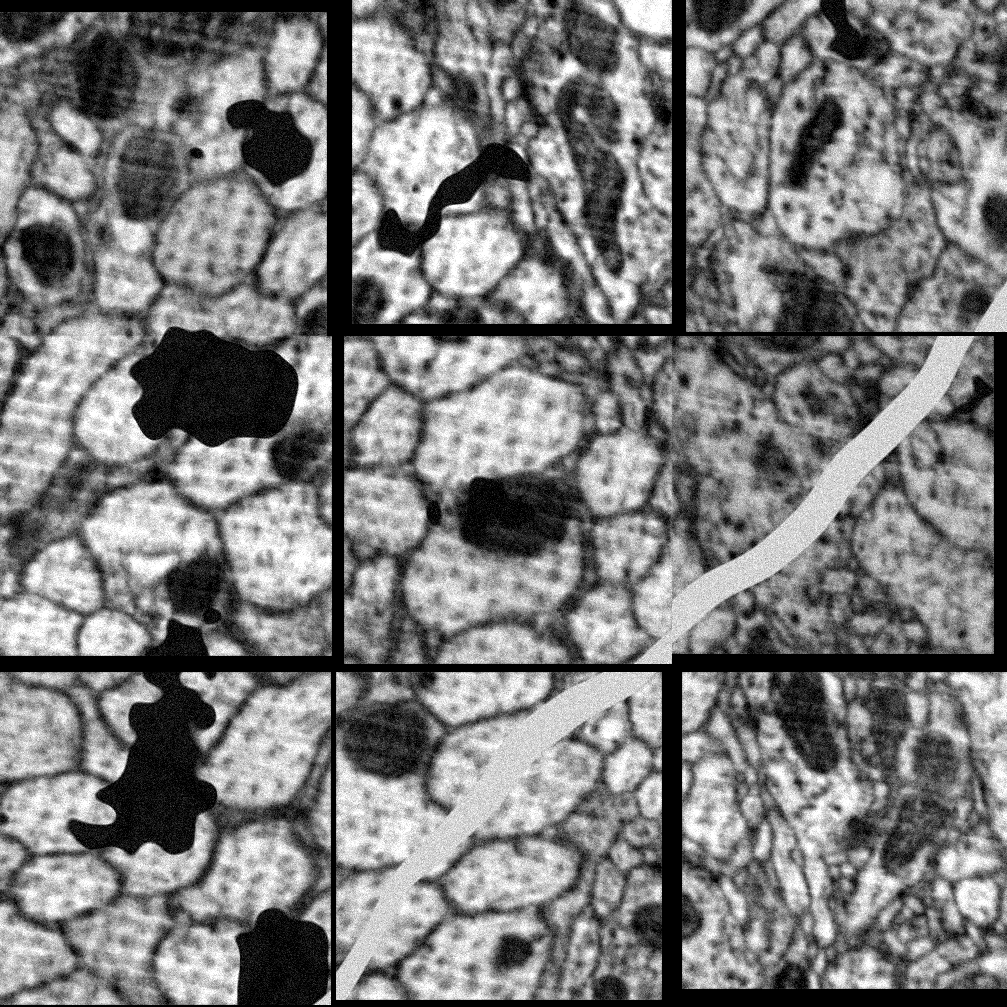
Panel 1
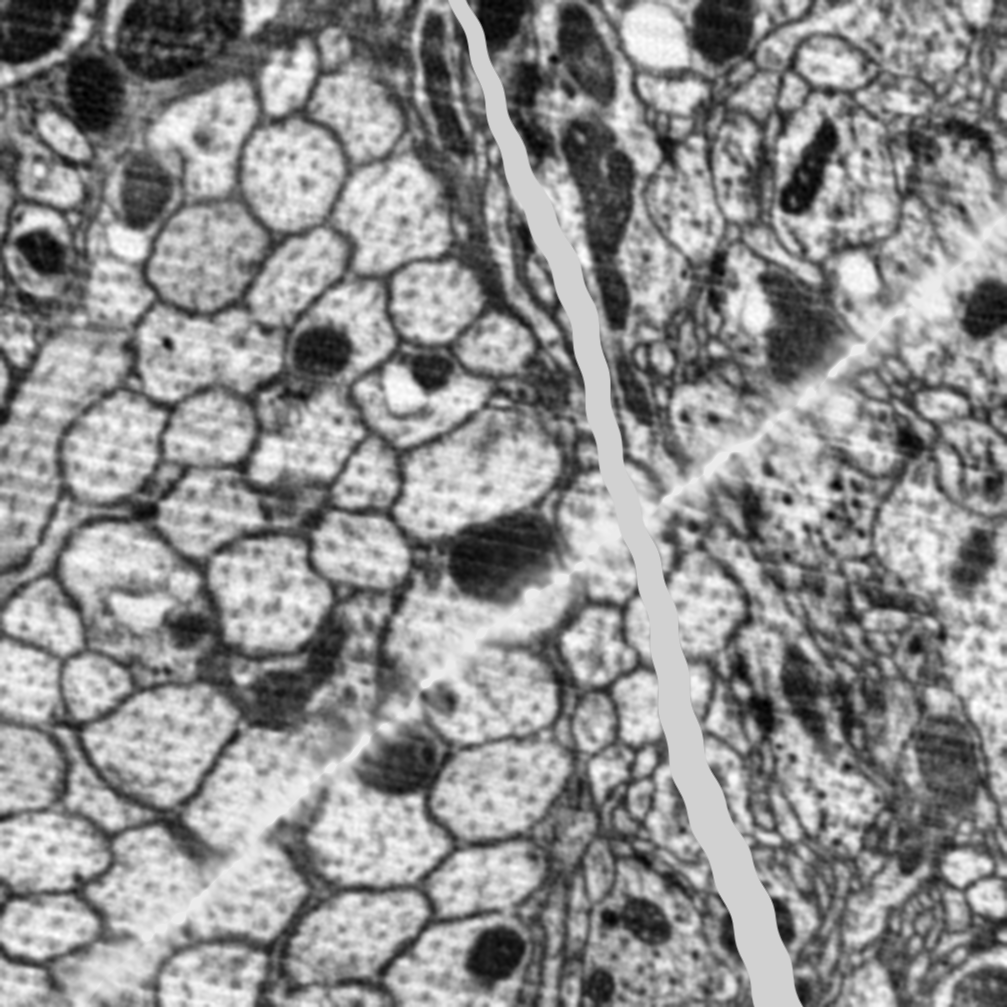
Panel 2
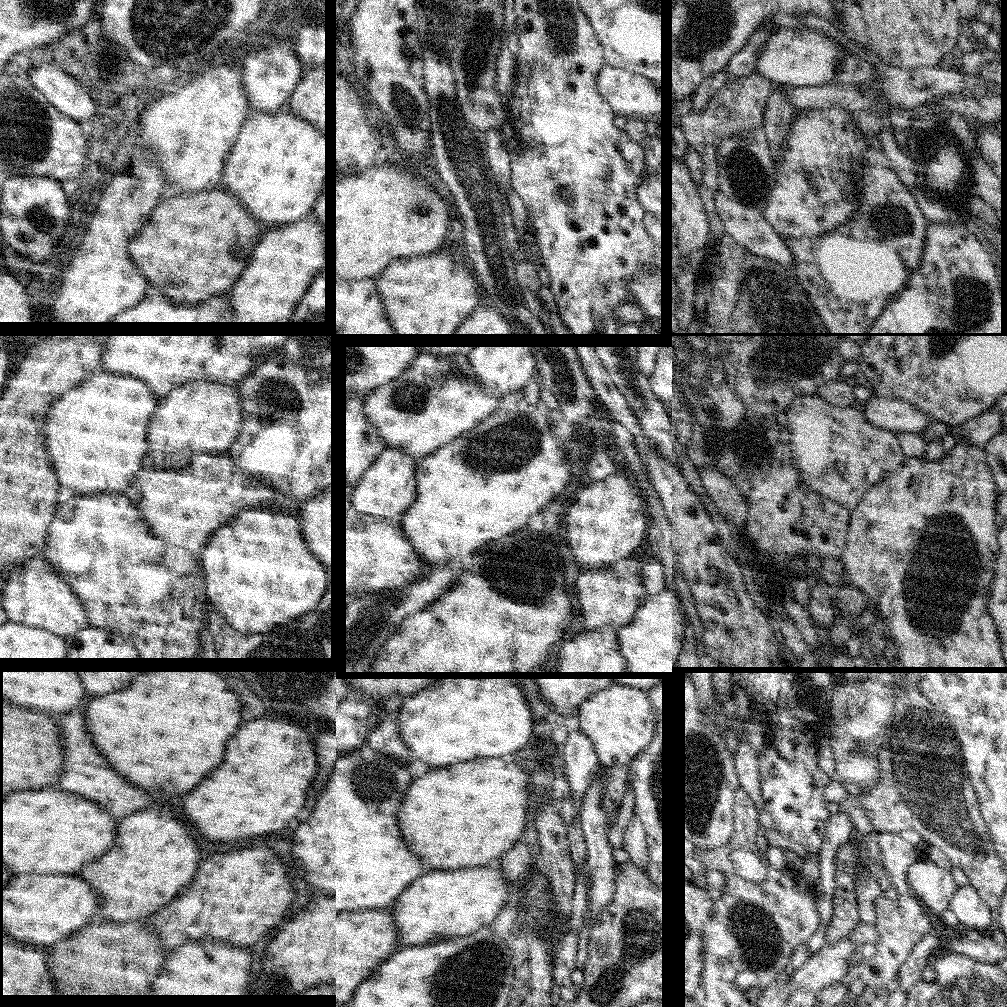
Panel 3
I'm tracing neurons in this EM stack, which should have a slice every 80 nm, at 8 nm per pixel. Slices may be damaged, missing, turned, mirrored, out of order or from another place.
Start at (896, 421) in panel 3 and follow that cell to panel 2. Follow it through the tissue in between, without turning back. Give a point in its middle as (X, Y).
(934, 404)

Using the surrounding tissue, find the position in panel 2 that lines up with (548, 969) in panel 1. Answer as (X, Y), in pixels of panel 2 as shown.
(538, 965)

